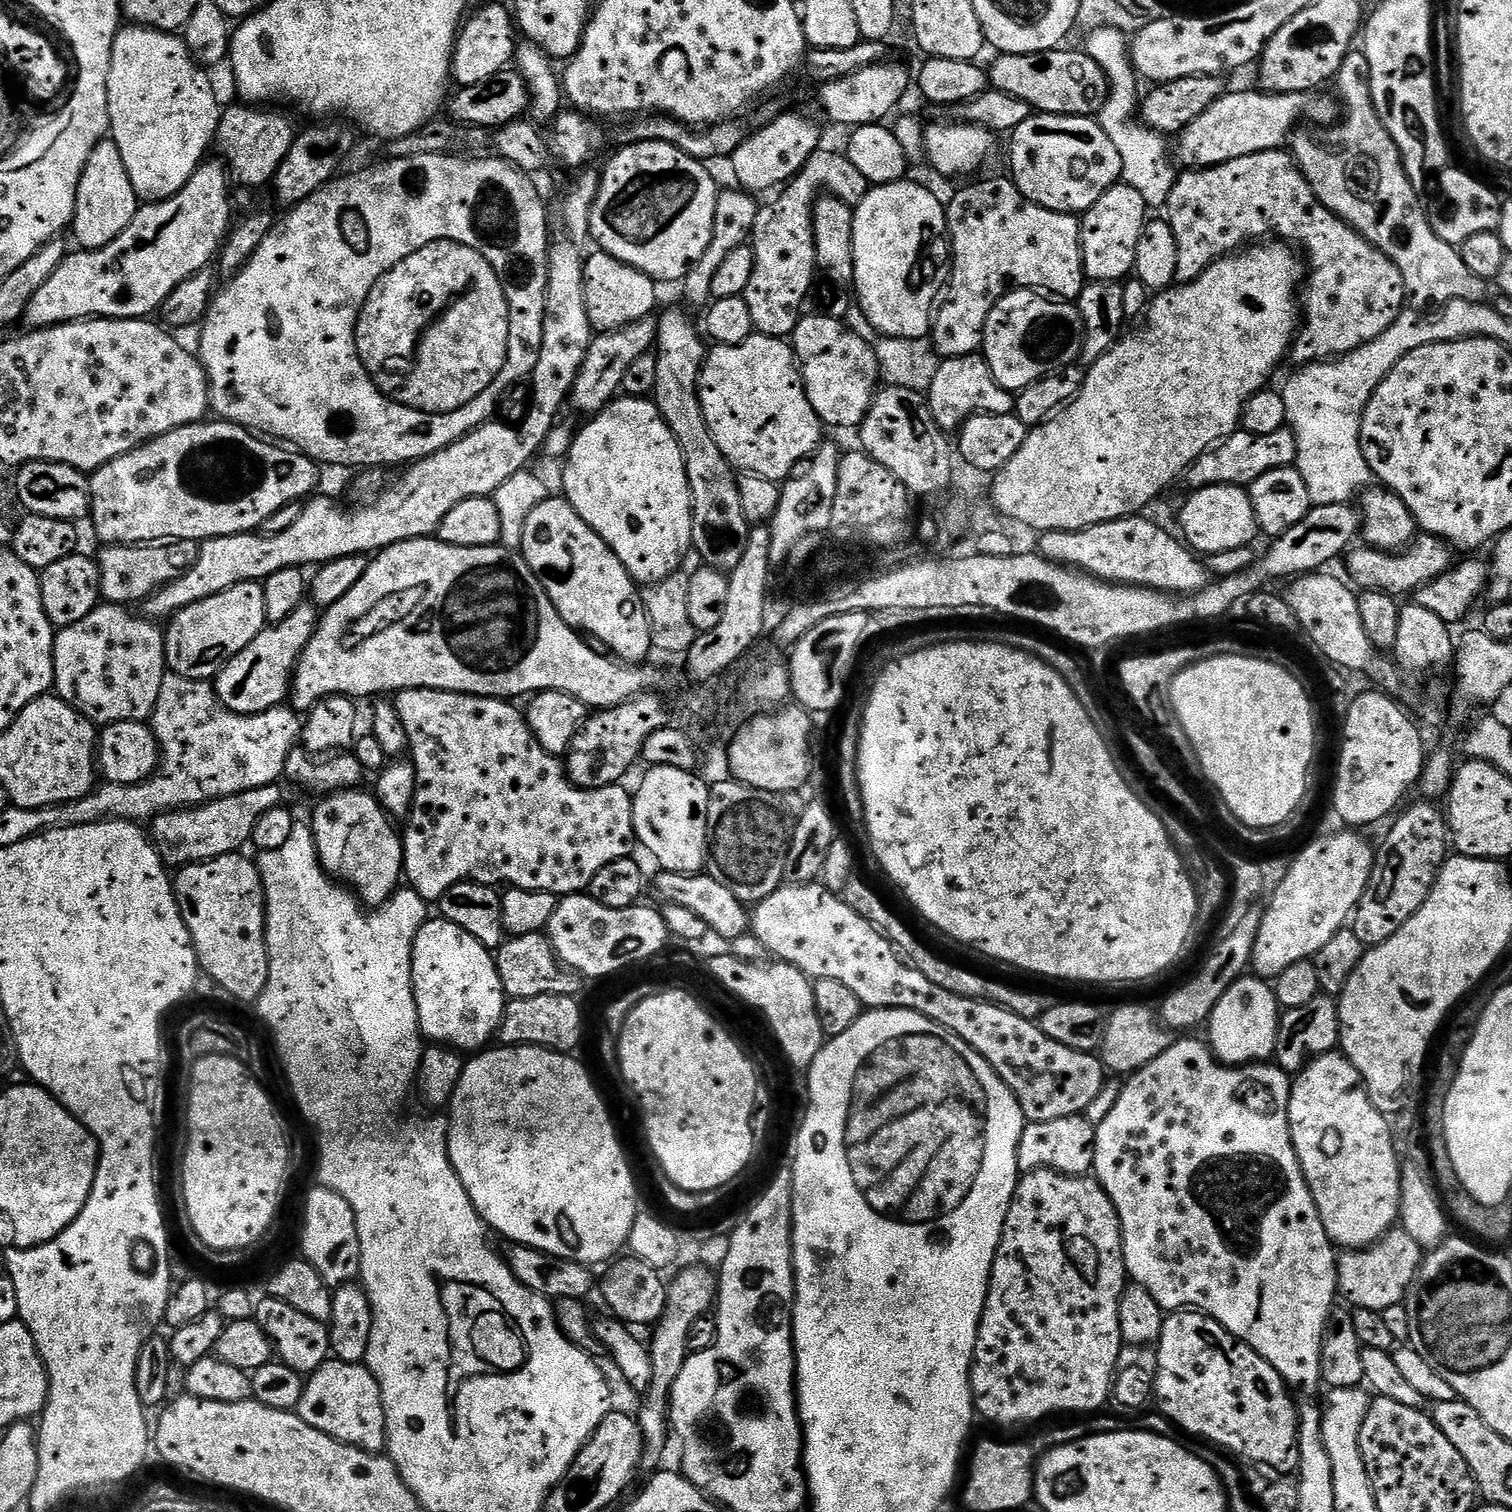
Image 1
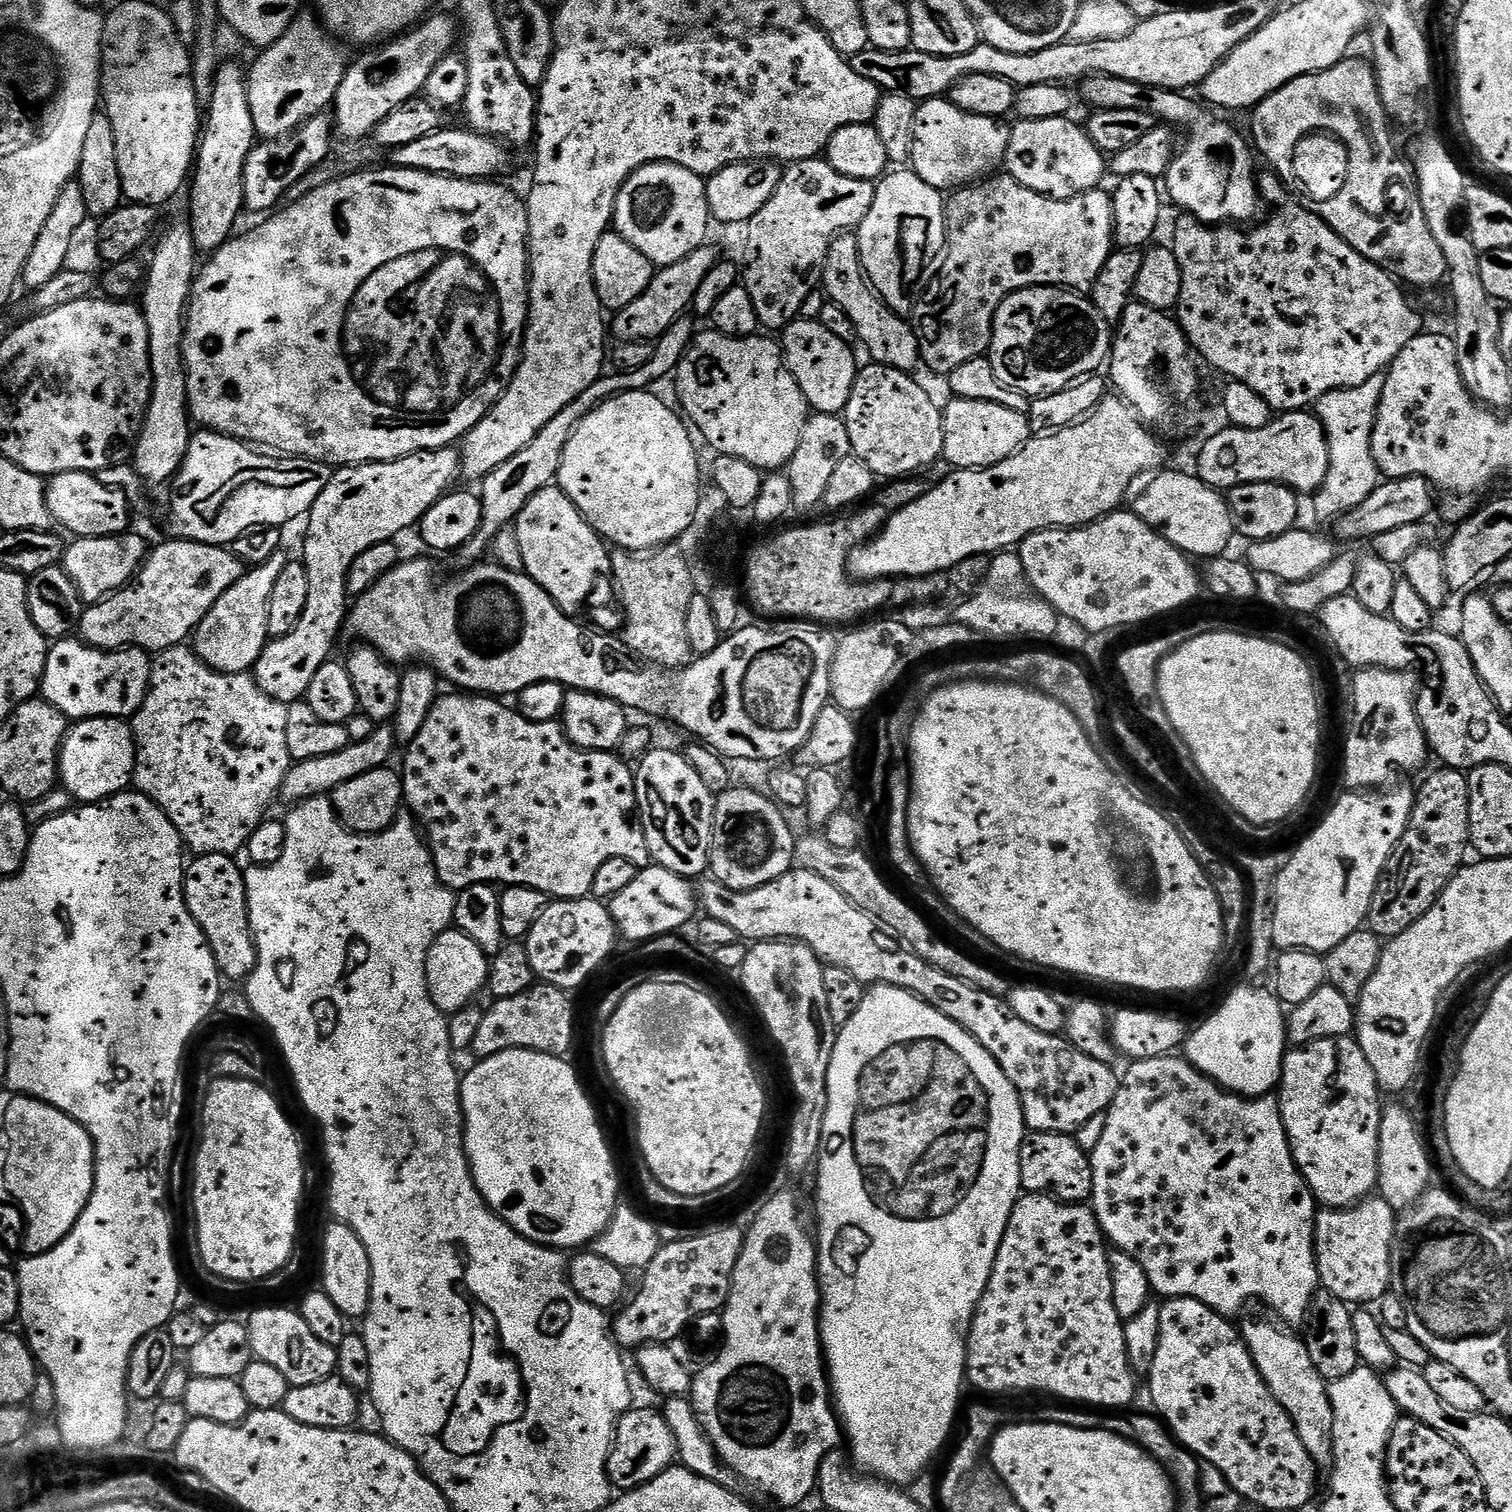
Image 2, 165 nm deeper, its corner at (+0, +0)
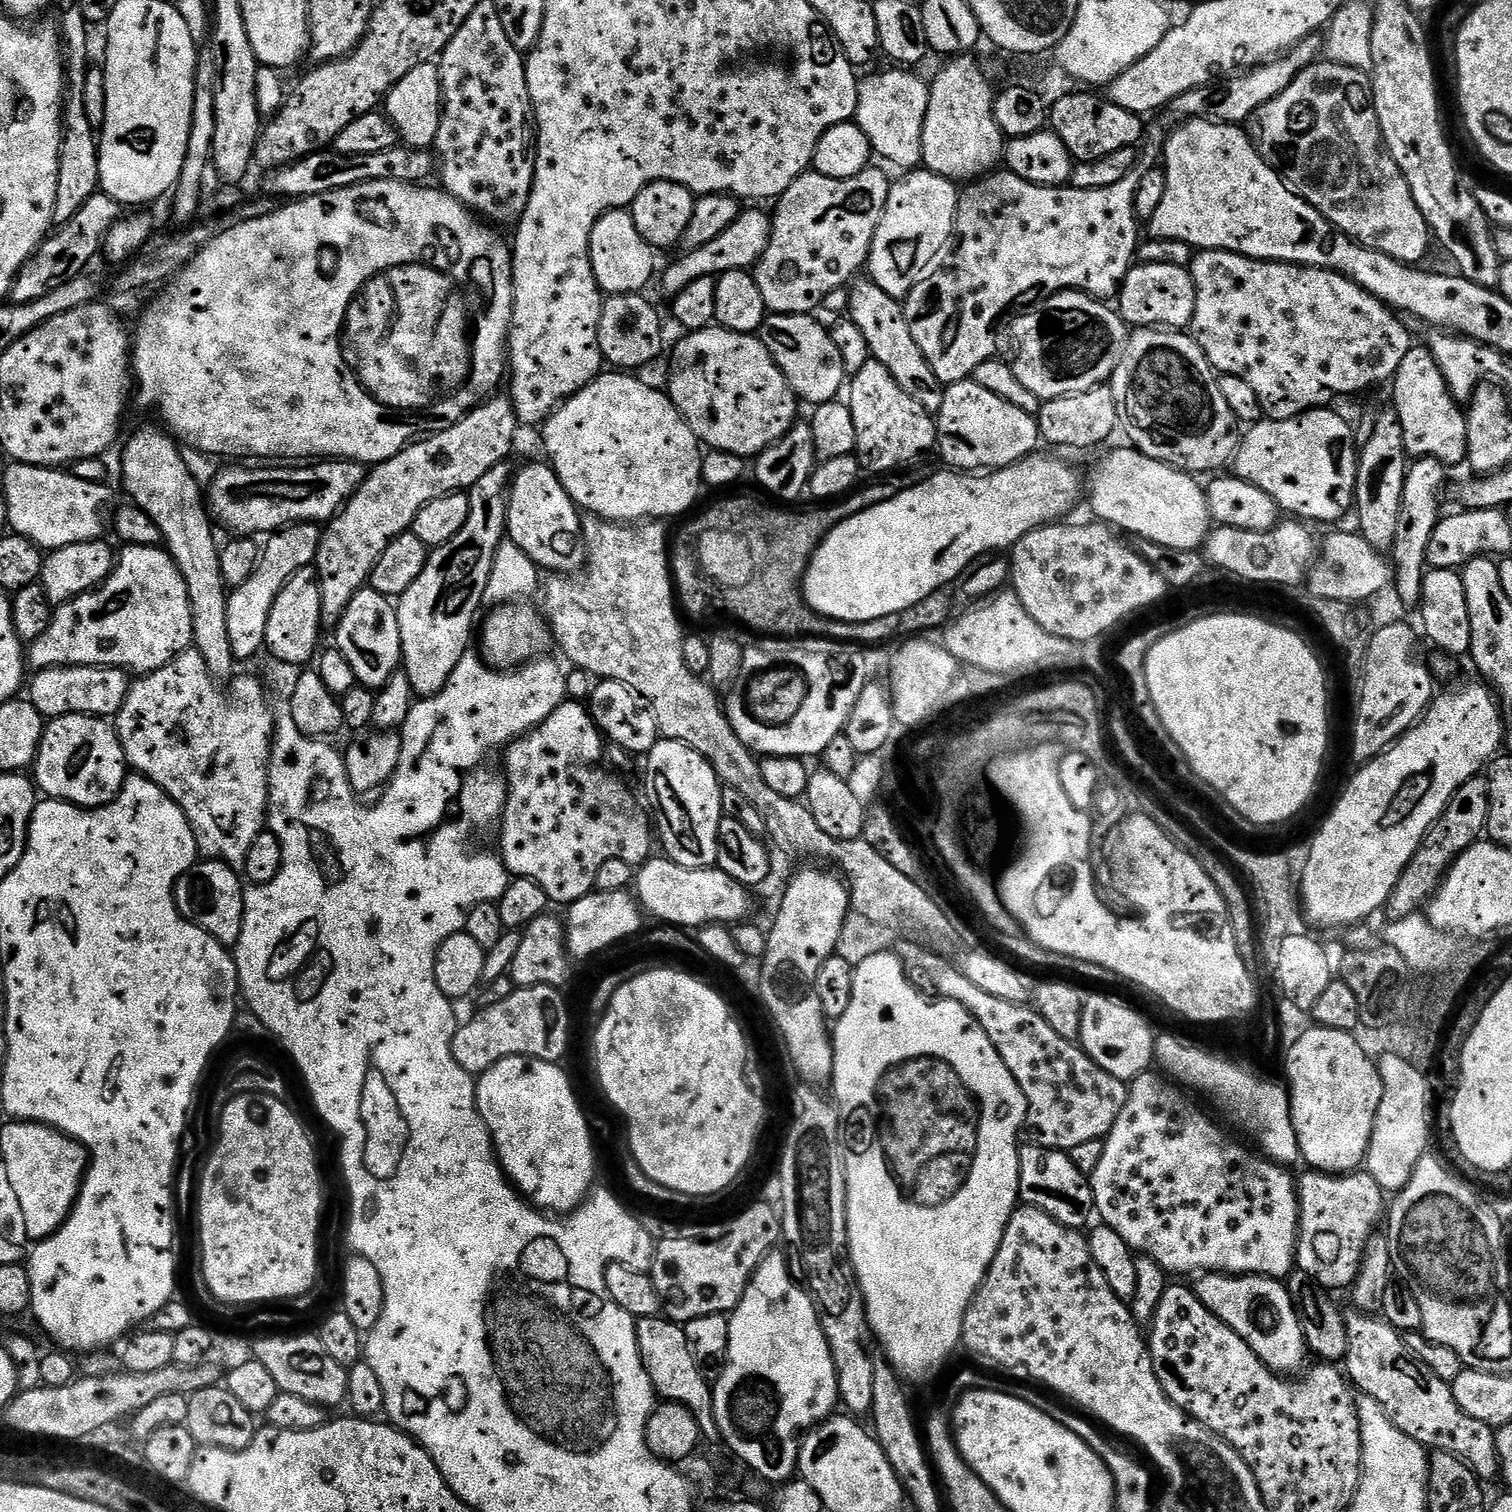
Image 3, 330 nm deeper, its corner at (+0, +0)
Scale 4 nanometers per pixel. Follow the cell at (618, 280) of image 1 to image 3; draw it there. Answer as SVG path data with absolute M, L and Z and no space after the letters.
M616 208L607 212L594 226L590 234L590 262L594 270L594 278L601 292L608 296L621 296L631 292L643 293L644 287L657 275L656 256L651 244L638 234L638 226L634 226L631 211Z

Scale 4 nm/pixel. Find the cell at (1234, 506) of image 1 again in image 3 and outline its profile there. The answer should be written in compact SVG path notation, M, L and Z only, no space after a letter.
M1127 447L1110 453L1092 472L1092 512L1096 515L1093 517L1129 537L1141 536L1158 546L1170 546L1174 550L1199 549L1214 524L1208 509L1208 494L1202 484L1196 481L1199 479L1178 468L1171 468L1169 464L1144 456L1135 447Z

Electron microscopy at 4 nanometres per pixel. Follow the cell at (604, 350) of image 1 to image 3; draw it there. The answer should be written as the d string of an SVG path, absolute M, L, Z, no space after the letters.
M741 211L739 218L730 222L730 226L726 226L726 230L722 230L722 234L718 234L718 238L706 242L706 246L687 249L683 253L685 256L678 257L665 270L664 277L662 277L662 272L659 277L661 290L665 292L665 297L671 298L682 294L682 290L686 290L686 286L690 286L690 282L698 282L698 278L707 276L719 278L723 272L751 269L762 258L762 254L770 242L771 233L772 218L767 211L765 213Z

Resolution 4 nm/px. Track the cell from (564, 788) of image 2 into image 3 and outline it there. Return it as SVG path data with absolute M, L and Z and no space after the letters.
M600 680L587 697L587 704L593 721L583 708L583 703L565 699L538 728L513 740L502 752L508 802L498 824L498 855L513 877L538 882L538 886L546 890L549 901L556 903L557 900L561 906L589 896L595 889L599 868L610 862L610 858L622 858L622 862L639 866L653 855L652 844L654 848L654 828L649 813L642 804L640 809L635 794L611 772L613 769L606 763L606 743L600 737L601 732L612 739L615 747L623 748L633 757L643 757L661 739L652 709L641 703L632 689L617 680Z

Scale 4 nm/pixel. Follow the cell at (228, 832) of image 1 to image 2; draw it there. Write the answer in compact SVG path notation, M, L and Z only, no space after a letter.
M378 726L370 738L362 738L362 742L352 742L346 750L338 750L338 754L326 754L326 758L310 758L293 763L278 793L279 799L285 800L288 806L295 806L309 796L328 796L342 782L350 782L350 778L358 778L361 774L370 774L370 770L378 770L389 763L392 751L398 747L396 733L391 727Z

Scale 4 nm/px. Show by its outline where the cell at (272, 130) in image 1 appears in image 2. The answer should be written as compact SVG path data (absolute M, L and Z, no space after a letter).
M302 10L290 22L286 34L278 42L263 49L260 56L247 69L248 101L250 102L250 118L254 118L254 130L260 140L277 140L288 136L296 128L300 128L310 118L327 113L333 107L338 86L342 86L346 59L344 52L335 44L327 28L324 27L319 15L315 11Z

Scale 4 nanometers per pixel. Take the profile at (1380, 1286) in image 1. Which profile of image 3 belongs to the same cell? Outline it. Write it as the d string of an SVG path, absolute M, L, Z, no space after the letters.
M1357 1170L1343 1174L1330 1172L1305 1171L1304 1177L1296 1180L1296 1198L1300 1201L1300 1231L1296 1233L1296 1262L1295 1267L1301 1272L1310 1274L1323 1288L1351 1289L1356 1283L1360 1272L1360 1263L1368 1242L1377 1231L1376 1223L1383 1221L1386 1216L1386 1193L1378 1182L1366 1170Z

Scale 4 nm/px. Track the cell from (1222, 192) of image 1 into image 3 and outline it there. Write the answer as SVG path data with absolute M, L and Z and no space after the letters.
M1200 250L1192 257L1190 271L1196 291L1194 314L1190 325L1192 339L1198 342L1202 354L1206 354L1206 358L1217 373L1242 378L1242 382L1247 382L1254 389L1254 394L1258 394L1267 419L1285 420L1301 416L1307 409L1331 405L1333 403L1331 400L1336 400L1339 396L1352 396L1355 392L1362 392L1374 384L1382 383L1383 380L1384 383L1391 381L1398 366L1402 366L1402 358L1406 358L1408 351L1414 347L1411 334L1404 329L1405 321L1393 309L1371 296L1366 290L1362 290L1362 286L1358 286L1353 280L1347 280L1331 268L1306 268L1302 264L1280 264L1277 260L1251 260L1248 256L1237 252Z

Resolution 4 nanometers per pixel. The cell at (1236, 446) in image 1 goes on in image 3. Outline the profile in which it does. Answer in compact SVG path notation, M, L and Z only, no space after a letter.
M1331 407L1307 409L1301 416L1285 420L1262 419L1243 433L1234 457L1234 474L1239 480L1249 480L1258 490L1266 490L1280 507L1281 513L1301 521L1317 520L1320 524L1335 525L1345 514L1353 511L1356 495L1356 462L1358 442L1353 425L1348 425Z

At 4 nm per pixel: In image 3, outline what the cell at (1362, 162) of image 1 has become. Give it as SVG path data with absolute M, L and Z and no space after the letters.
M1317 62L1299 72L1278 98L1258 106L1246 124L1260 128L1258 147L1264 159L1278 166L1288 187L1318 209L1337 232L1416 266L1428 240L1430 244L1428 223L1380 138L1369 84L1359 68Z

